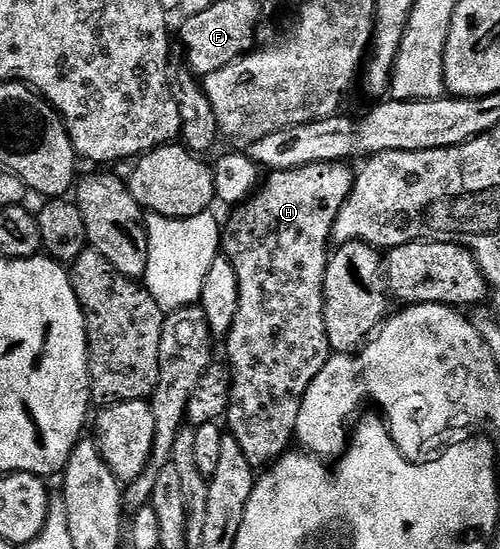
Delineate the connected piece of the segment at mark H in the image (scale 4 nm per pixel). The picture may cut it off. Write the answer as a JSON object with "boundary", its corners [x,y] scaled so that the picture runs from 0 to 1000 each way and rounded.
{"boundary":[[[686,293],[542,311],[492,368],[462,383],[460,401],[450,401],[440,421],[442,463],[464,475],[480,505],[480,563],[472,563],[472,585],[448,612],[460,672],[460,736],[448,770],[458,798],[480,811],[496,847],[512,854],[538,852],[582,820],[608,716],[664,645],[648,592],[648,505],[664,463],[672,395],[708,342],[712,311],[700,302]]]}

